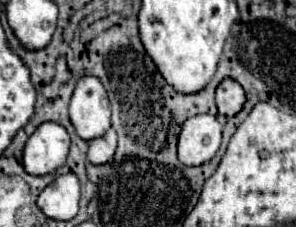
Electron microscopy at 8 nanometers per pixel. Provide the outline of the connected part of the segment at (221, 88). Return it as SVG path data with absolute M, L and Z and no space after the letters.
M227 78L217 86L215 100L217 100L219 114L225 118L233 118L237 112L241 112L243 104L245 104L245 92L235 80Z

